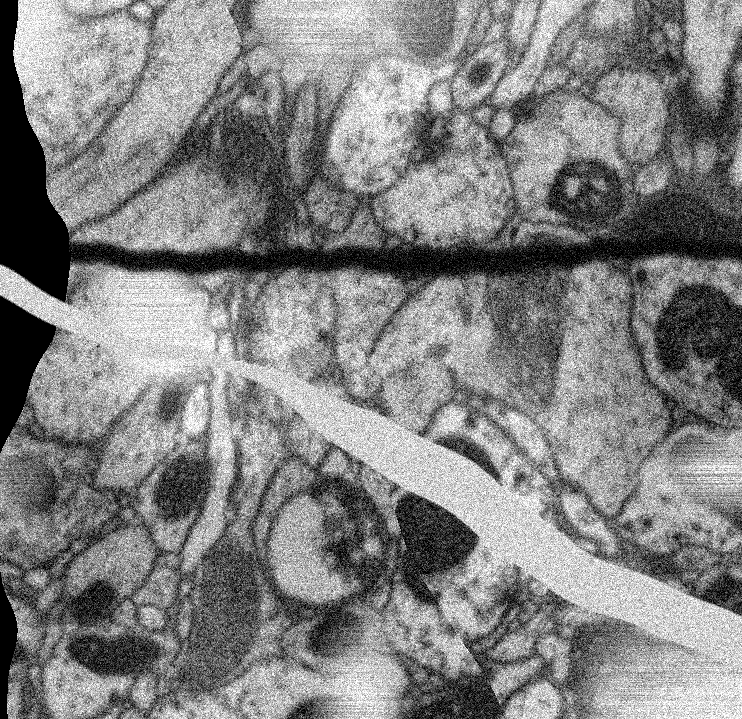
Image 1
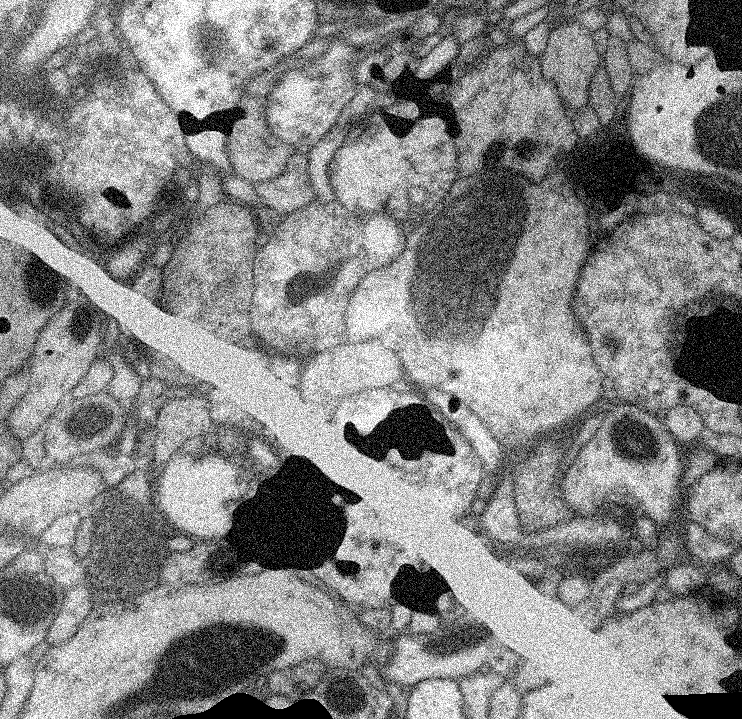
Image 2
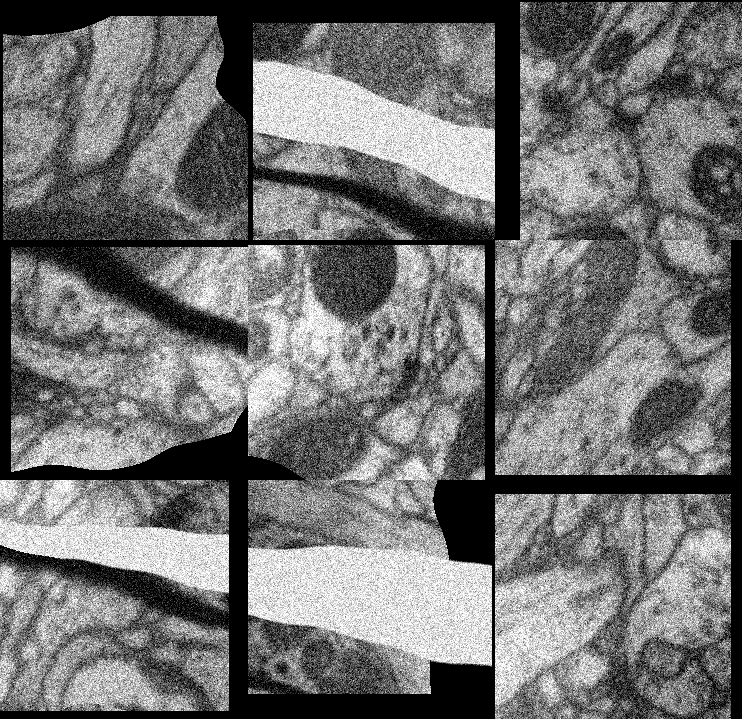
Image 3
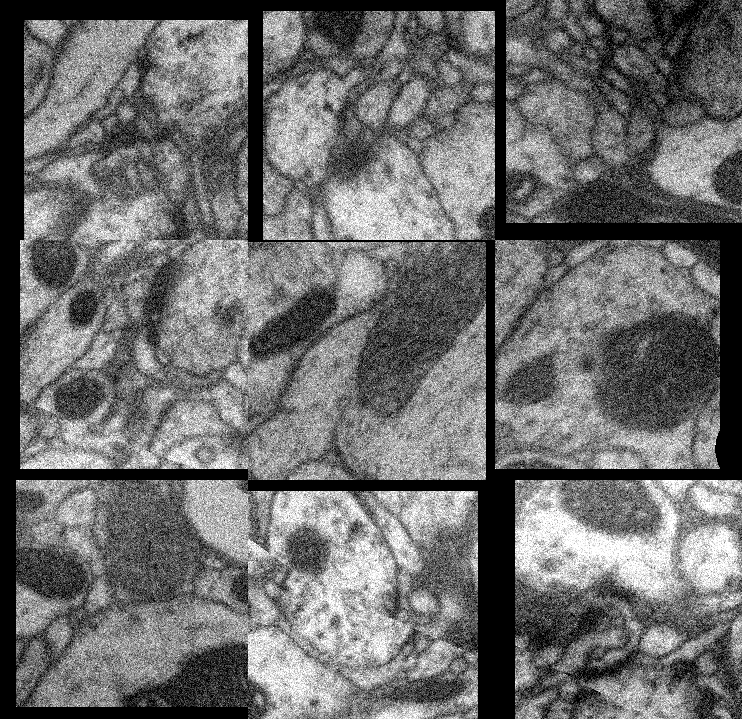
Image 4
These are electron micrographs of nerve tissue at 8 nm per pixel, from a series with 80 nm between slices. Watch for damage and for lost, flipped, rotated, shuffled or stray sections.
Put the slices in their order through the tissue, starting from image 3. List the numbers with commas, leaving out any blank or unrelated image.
3, 1, 4, 2

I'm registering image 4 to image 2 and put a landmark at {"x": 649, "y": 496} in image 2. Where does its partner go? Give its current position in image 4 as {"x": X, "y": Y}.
{"x": 628, "y": 554}

